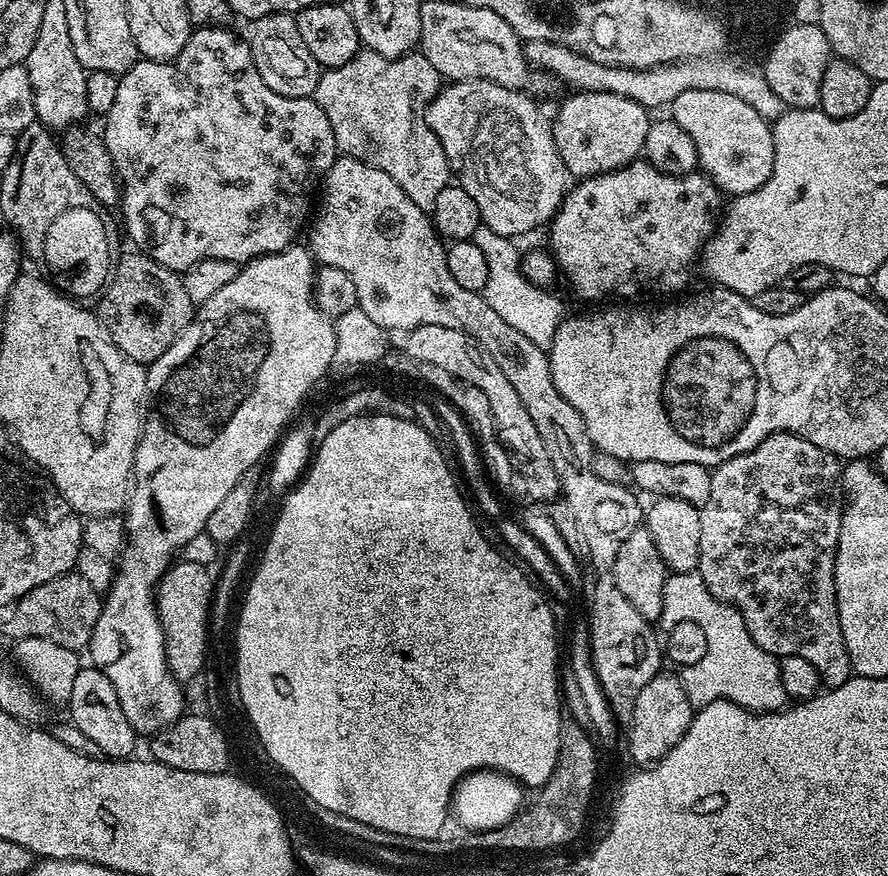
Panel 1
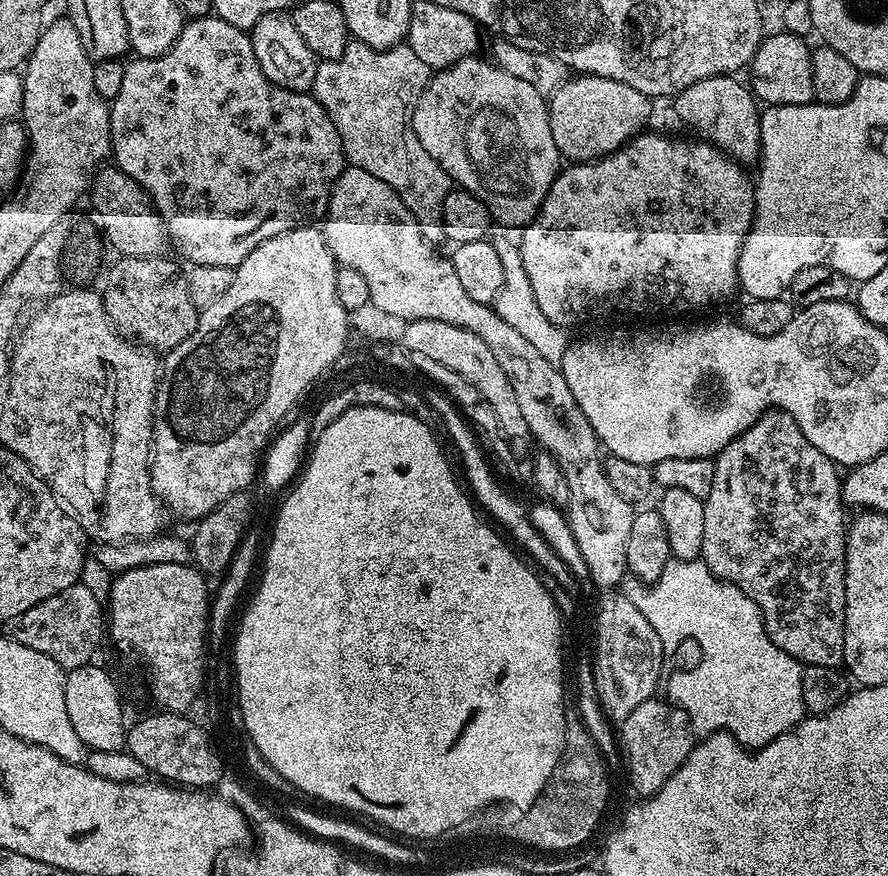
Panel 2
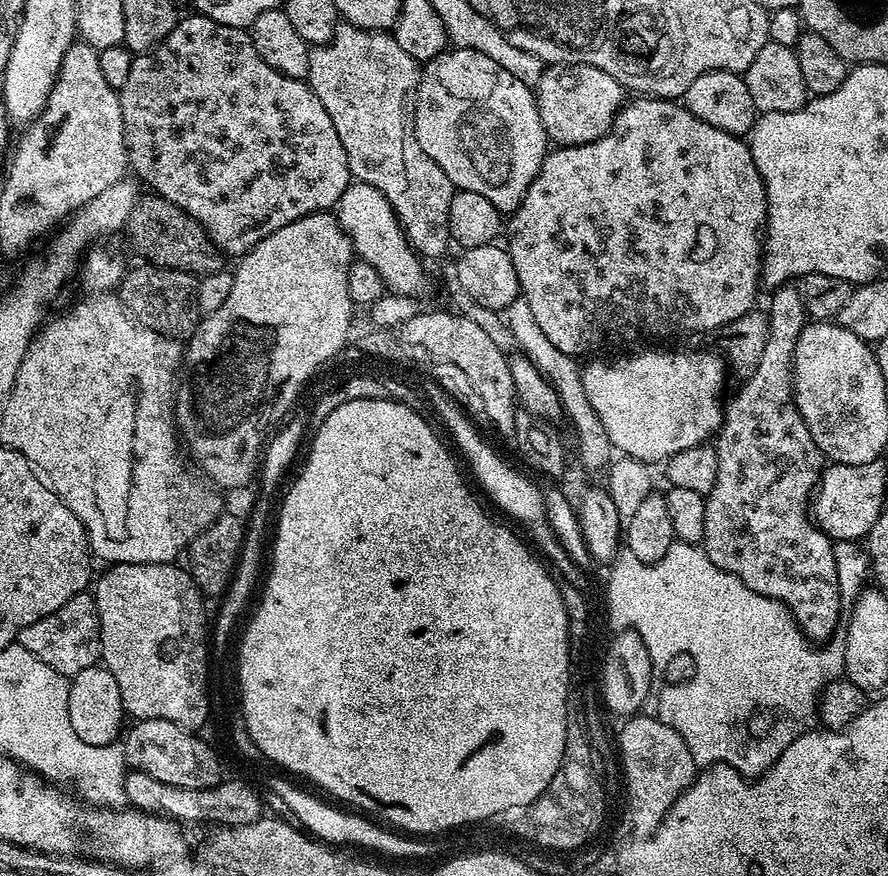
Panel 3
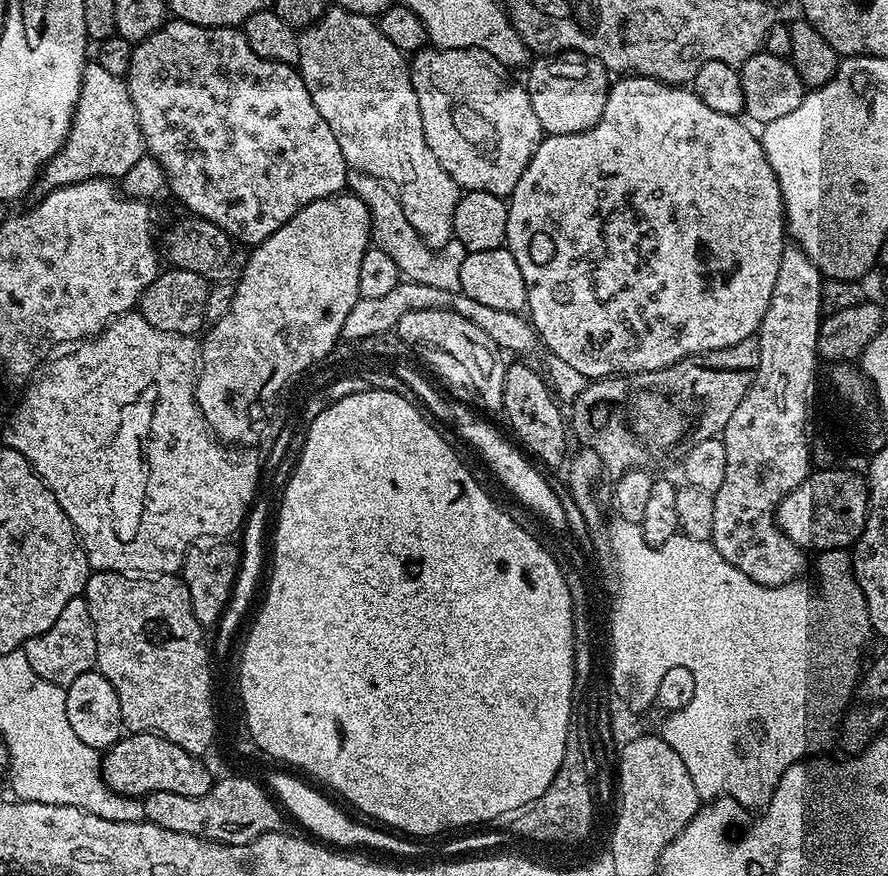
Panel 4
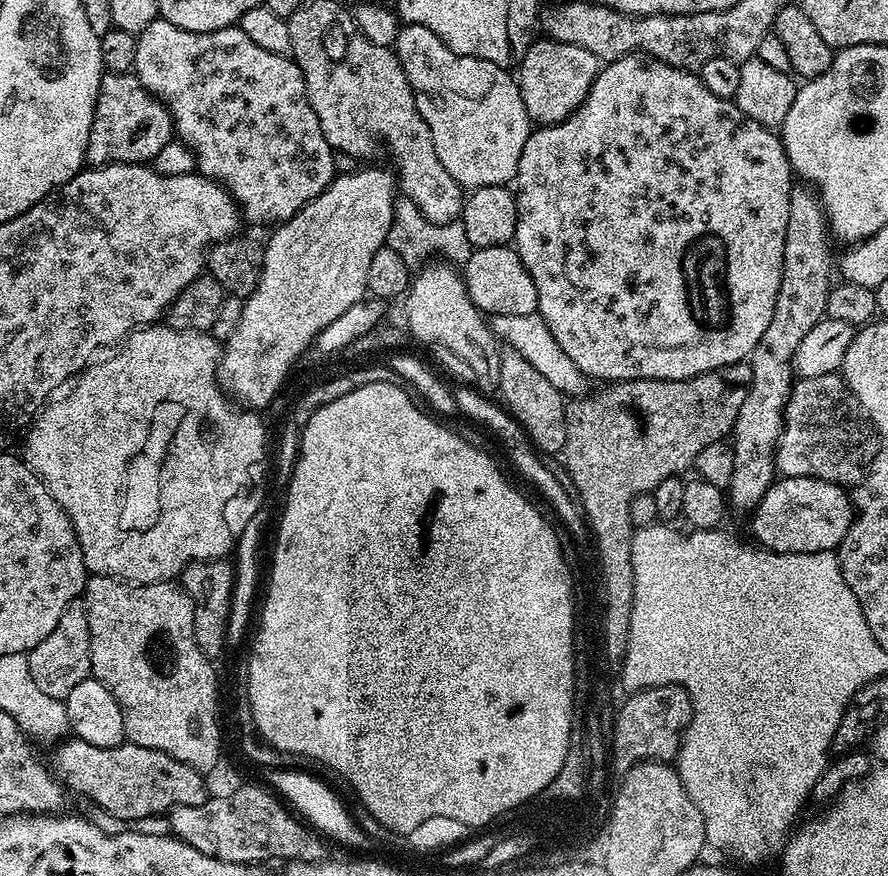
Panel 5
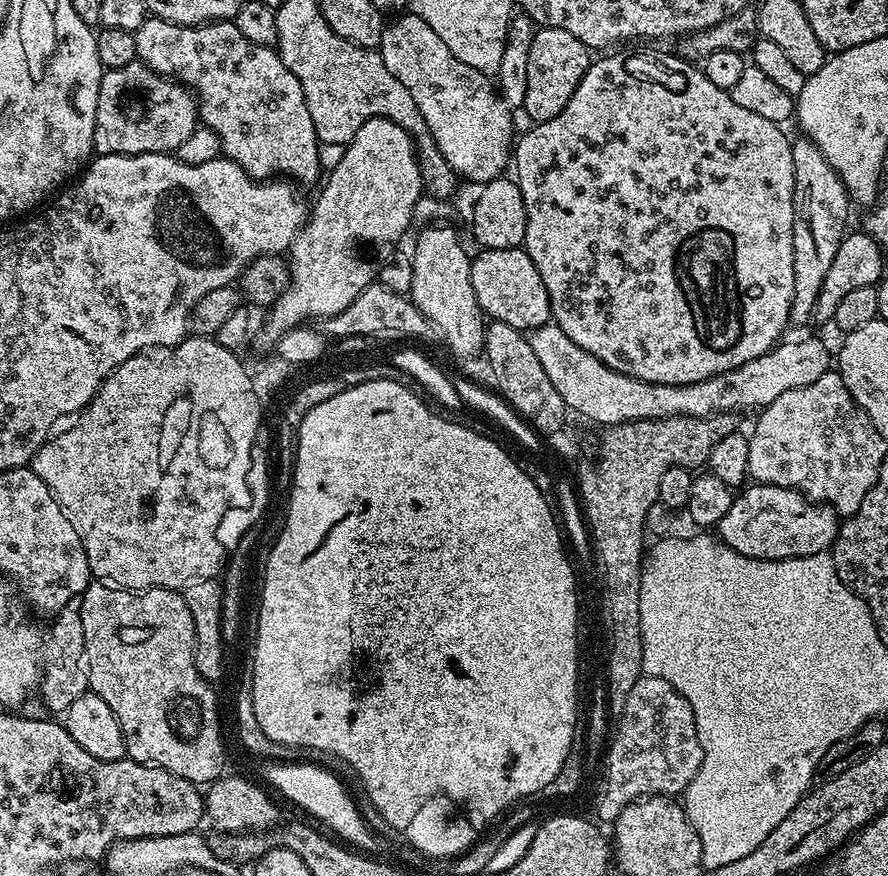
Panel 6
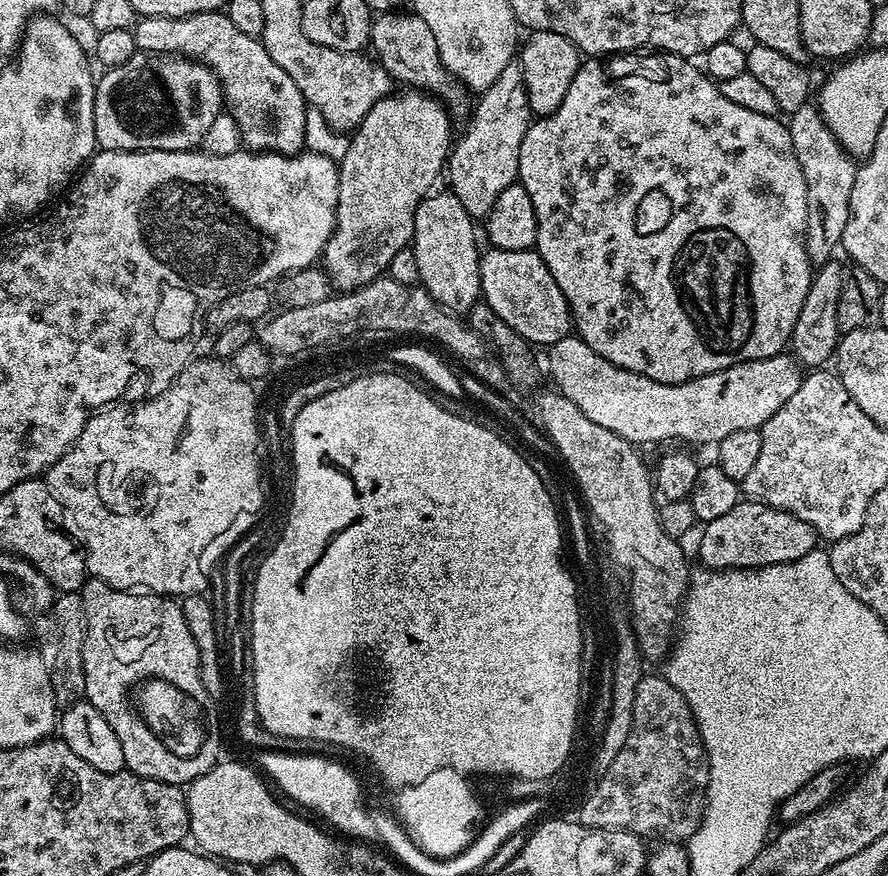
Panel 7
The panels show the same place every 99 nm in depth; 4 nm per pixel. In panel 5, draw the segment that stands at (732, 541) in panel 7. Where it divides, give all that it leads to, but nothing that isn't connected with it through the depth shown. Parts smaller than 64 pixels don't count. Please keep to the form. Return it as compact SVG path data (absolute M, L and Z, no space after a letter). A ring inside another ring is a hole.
M786 476L777 479L768 487L762 502L750 513L752 536L759 547L769 552L830 552L839 549L842 538L850 530L854 519L854 500L843 487L818 478Z

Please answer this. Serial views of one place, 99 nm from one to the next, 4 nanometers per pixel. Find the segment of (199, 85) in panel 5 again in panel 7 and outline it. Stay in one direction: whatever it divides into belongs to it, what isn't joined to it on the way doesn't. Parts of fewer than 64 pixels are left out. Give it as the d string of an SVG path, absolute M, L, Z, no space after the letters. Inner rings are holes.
M223 11L199 12L193 16L146 16L137 19L137 49L145 52L162 52L186 56L189 60L198 60L205 64L220 79L220 89L224 91L224 108L227 115L238 122L240 142L245 149L254 152L277 152L280 156L294 156L305 151L304 135L306 134L306 116L309 110L298 86L294 86L294 78L270 58L263 43L250 34L242 34L234 22Z

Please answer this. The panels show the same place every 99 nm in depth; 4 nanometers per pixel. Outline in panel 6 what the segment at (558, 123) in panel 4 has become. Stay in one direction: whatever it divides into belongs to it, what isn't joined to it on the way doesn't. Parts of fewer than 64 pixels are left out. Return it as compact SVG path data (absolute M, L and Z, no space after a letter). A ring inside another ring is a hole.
M537 27L534 42L530 42L523 115L528 115L532 124L541 124L562 114L574 90L578 90L578 82L582 82L582 74L586 74L589 63L590 49L578 42L574 34L566 34L561 28Z

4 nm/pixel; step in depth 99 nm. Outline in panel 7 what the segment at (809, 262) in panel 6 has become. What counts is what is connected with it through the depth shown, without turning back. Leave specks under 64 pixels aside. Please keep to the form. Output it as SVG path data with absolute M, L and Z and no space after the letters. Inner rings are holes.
M815 103L803 104L787 117L790 142L802 166L802 178L806 178L806 254L813 266L827 264L841 247L842 230L846 230L846 218L850 218L850 190L854 190L857 161L834 138L830 126L822 118Z

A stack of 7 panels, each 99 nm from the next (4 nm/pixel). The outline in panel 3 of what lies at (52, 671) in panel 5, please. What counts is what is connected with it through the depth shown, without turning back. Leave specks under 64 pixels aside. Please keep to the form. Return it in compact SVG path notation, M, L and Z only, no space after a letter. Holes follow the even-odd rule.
M85 590L70 598L66 606L58 606L54 614L30 622L19 634L18 643L46 662L58 674L71 678L82 670L97 667L100 660L100 623L91 591Z

